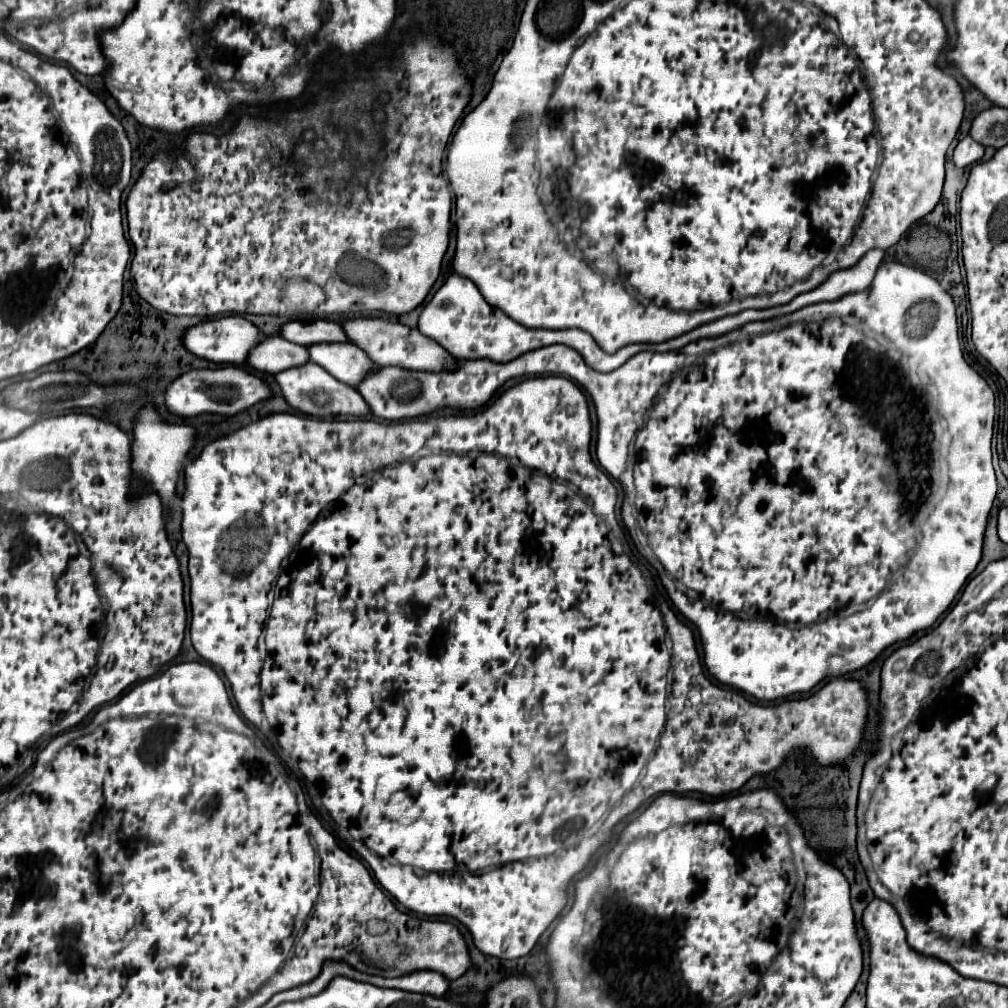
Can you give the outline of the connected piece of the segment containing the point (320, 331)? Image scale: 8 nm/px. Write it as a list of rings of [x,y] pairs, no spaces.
[[[313,319],[313,321],[289,321],[281,325],[279,335],[297,345],[313,345],[313,343],[333,343],[333,341],[347,341],[345,333],[341,331],[339,323],[327,319]]]

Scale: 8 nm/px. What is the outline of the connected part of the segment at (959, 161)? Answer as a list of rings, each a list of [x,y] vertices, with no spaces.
[[[969,135],[965,139],[961,139],[955,147],[955,153],[953,153],[953,163],[957,167],[969,167],[973,163],[977,163],[981,157],[983,157],[983,151],[985,147],[981,143],[975,143]]]

